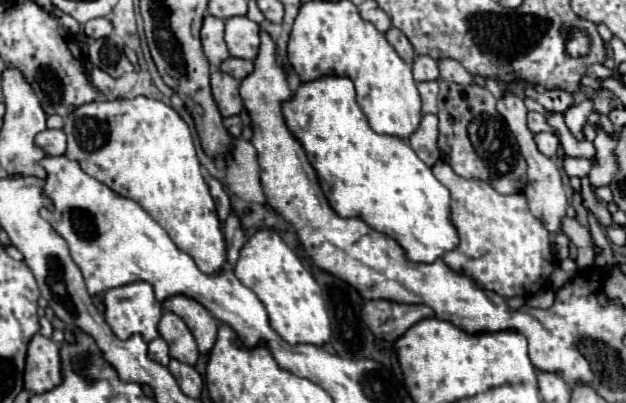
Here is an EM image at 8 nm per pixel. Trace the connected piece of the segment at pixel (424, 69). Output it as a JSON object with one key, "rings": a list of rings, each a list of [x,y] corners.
{"rings":[[[417,56],[413,62],[413,76],[417,82],[421,80],[437,80],[439,68],[431,56]]]}

